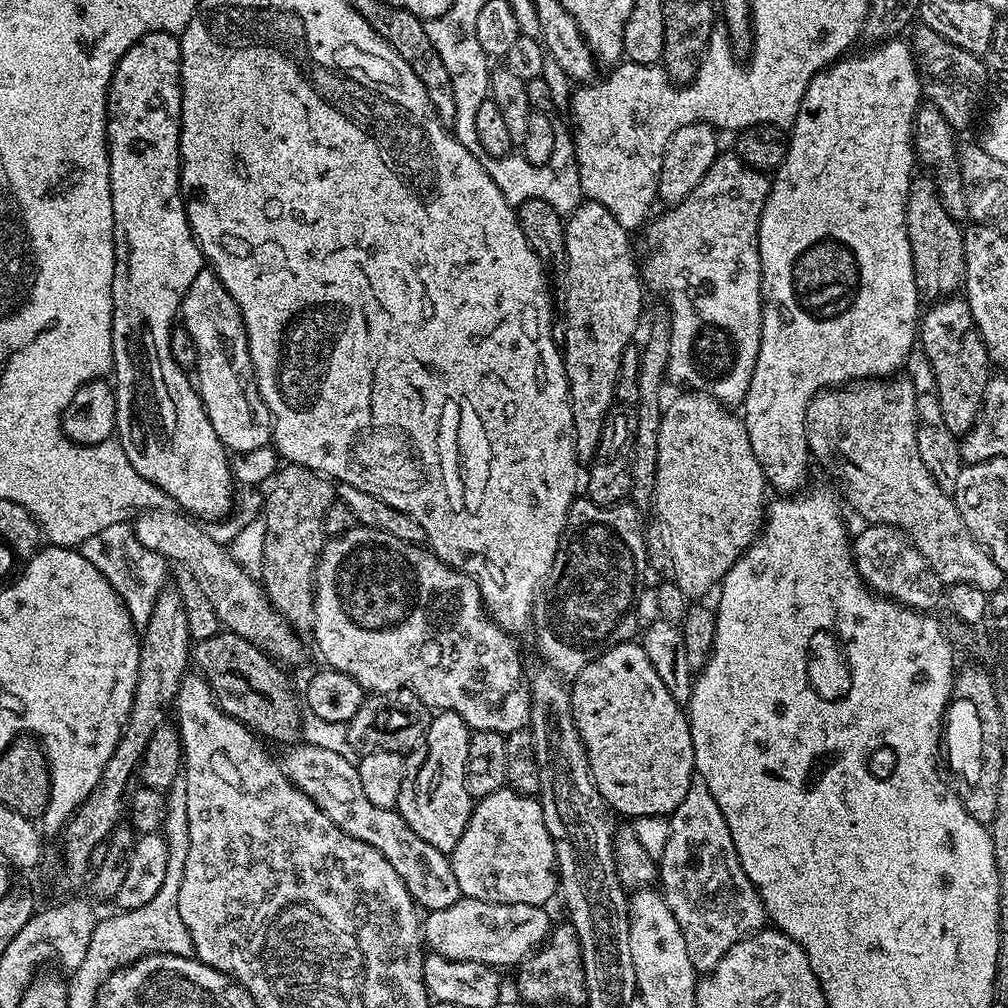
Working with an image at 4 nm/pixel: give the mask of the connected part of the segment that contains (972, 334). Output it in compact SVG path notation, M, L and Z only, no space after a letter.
M948 298L936 302L923 313L918 325L918 348L934 370L938 382L938 406L942 406L942 419L958 438L967 436L980 415L980 403L990 379L988 348L980 337L967 299Z

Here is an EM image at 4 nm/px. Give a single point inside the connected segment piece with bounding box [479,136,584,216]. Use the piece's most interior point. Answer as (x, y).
(558, 182)

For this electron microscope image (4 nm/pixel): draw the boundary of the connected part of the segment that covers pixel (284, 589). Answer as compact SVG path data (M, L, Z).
M285 463L277 471L268 490L262 509L266 542L262 550L258 580L264 595L276 613L288 623L289 629L297 634L308 634L311 633L314 622L316 563L326 539L322 518L326 518L326 510L330 510L332 501L337 499L338 488L319 472Z

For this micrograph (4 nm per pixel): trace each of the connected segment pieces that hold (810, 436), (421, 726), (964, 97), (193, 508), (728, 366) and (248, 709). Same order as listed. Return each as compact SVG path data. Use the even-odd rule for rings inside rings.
M897 374L891 378L877 378L874 380L853 380L851 384L847 386L841 386L838 388L825 388L823 392L816 393L815 398L810 402L810 406L806 410L806 422L804 425L806 426L806 438L808 439L808 450L809 453L813 457L816 456L820 460L830 460L832 459L836 451L840 454L841 458L844 460L842 464L842 472L840 474L843 482L844 482L844 496L843 499L846 501L848 499L848 504L850 507L853 508L854 511L857 512L858 515L861 516L862 519L864 519L864 522L867 522L868 524L885 524L886 526L890 526L891 528L896 528L899 530L899 532L904 533L905 536L908 537L911 544L916 547L917 550L922 554L922 558L926 558L926 562L930 567L934 570L934 574L938 574L938 578L940 579L941 584L947 586L950 584L965 584L966 586L978 586L978 590L982 590L983 592L991 593L996 590L998 590L1000 587L1004 586L1006 584L1006 573L1002 571L1002 569L995 564L993 560L991 560L988 557L987 552L984 551L983 548L980 547L979 544L977 544L974 537L970 534L970 530L966 530L966 522L962 522L962 514L958 514L958 510L956 509L956 502L955 499L945 489L939 488L936 484L936 479L930 474L930 470L926 470L926 462L922 462L922 458L918 454L918 430L916 429L916 423L918 422L918 414L916 413L916 395L914 394L914 386L909 382L907 375L904 374Z
M377 692L358 706L358 714L348 721L348 741L357 754L365 752L398 752L407 754L420 745L433 713L412 692Z
M920 24L915 28L917 30L913 40L910 40L910 46L921 77L921 93L930 104L938 108L948 125L954 130L961 130L981 111L986 86L990 84L988 69L981 57L946 42L929 27Z
M148 32L118 62L108 87L108 161L110 162L110 190L114 206L114 282L112 283L112 371L114 391L116 394L116 431L115 439L119 440L122 450L126 450L126 458L130 458L130 466L146 478L146 482L154 482L172 499L177 509L183 510L192 518L201 521L216 522L227 517L234 507L234 481L230 453L224 444L214 434L214 426L210 426L210 418L204 409L204 403L199 391L190 379L189 373L174 362L174 354L170 354L170 334L177 323L180 307L186 298L186 290L190 290L190 282L205 271L206 261L194 234L188 225L184 196L180 193L180 37L170 32Z
M721 151L716 157L716 161L706 170L706 178L694 186L694 190L686 199L677 204L671 205L667 209L665 216L660 216L656 220L656 225L652 228L652 240L656 243L656 249L642 260L642 280L645 285L650 286L660 296L668 299L668 316L666 323L669 334L669 362L667 375L680 384L688 384L689 389L704 392L708 396L713 396L719 404L725 406L743 405L746 398L746 390L750 390L750 374L754 374L754 362L758 362L758 350L760 349L760 331L762 330L762 302L760 301L760 219L764 203L768 197L770 180L765 173L750 167L746 162L742 162L735 154L735 151Z
M221 630L214 638L195 641L190 648L190 660L225 714L247 724L270 742L278 740L283 746L291 746L301 739L301 705L297 693L295 696L291 686L284 681L285 669L264 649L238 634Z

